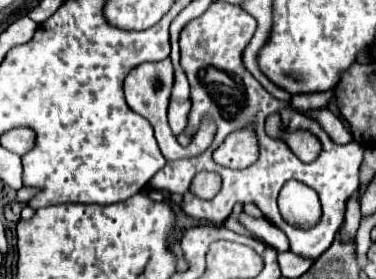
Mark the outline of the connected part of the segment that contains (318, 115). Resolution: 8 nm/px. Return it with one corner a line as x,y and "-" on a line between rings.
326,107
324,109
314,109
314,111
304,111
312,121
316,121
332,141
336,141
338,145
346,145
352,141
352,133
344,127
344,123
332,115

